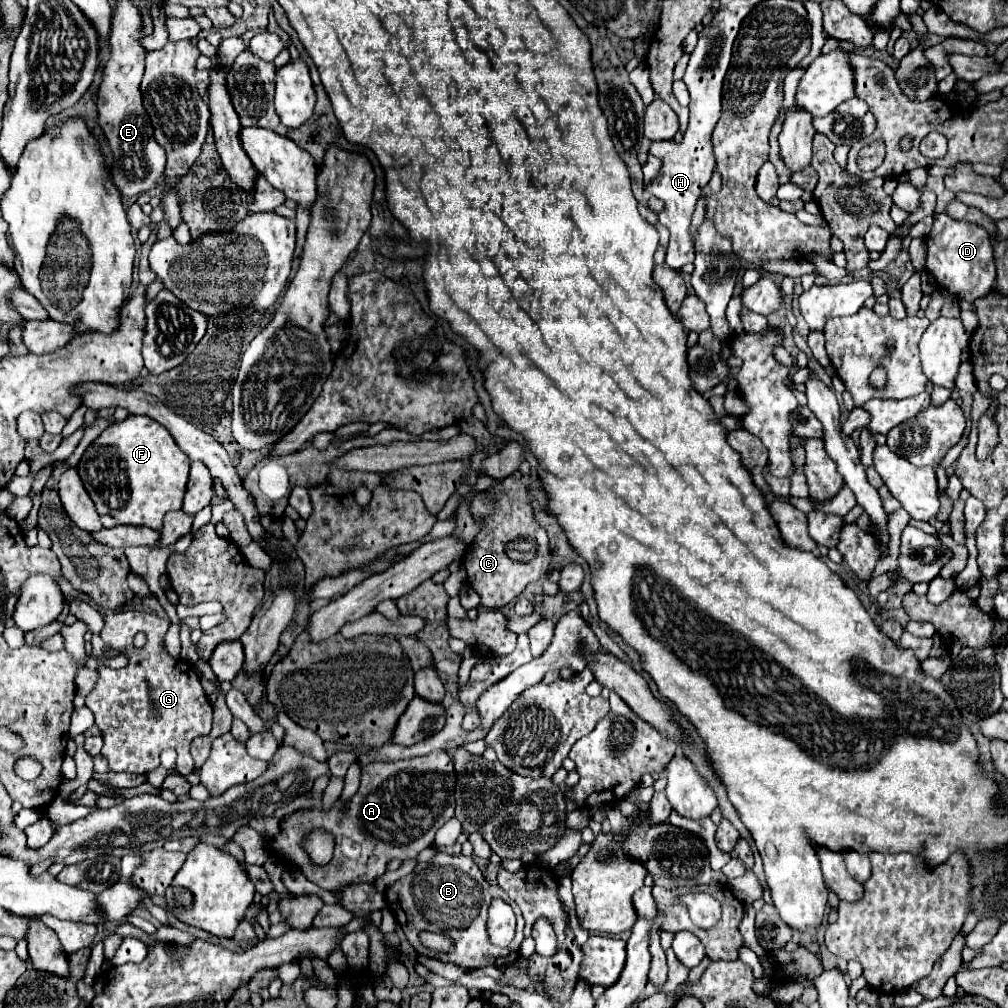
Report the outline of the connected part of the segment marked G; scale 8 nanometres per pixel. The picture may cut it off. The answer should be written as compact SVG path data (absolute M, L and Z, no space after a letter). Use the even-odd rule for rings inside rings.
M121 611L105 615L105 631L101 639L129 657L125 669L109 669L101 659L97 687L87 695L87 707L95 715L95 725L103 733L101 755L107 759L111 771L125 773L149 773L159 767L159 755L163 749L173 747L177 751L177 769L181 775L189 775L195 769L189 753L191 741L199 735L209 735L213 721L213 707L199 683L199 675L191 663L169 657L163 647L163 637L169 629L169 621L155 613ZM137 633L147 637L141 649L133 647Z

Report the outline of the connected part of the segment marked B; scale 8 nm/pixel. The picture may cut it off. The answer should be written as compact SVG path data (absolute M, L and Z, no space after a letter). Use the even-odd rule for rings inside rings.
M437 853L429 863L417 863L415 871L399 881L395 881L387 891L385 899L389 909L395 913L397 923L405 931L409 943L415 947L417 953L435 957L445 963L455 963L465 969L479 969L487 965L495 967L509 967L519 957L519 945L523 935L517 935L511 947L501 949L489 943L485 923L487 923L487 909L493 897L507 899L505 891L499 885L489 885L471 857L465 855L447 855ZM431 931L443 933L453 941L453 951L429 951L421 943L417 943L417 933Z

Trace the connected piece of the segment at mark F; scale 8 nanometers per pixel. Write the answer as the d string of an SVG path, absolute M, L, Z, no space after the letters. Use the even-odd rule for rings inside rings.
M129 415L121 423L109 425L83 453L77 471L79 477L97 507L99 515L111 515L121 525L143 525L159 531L167 511L181 509L181 499L187 487L191 459L177 447L171 433L147 415Z

